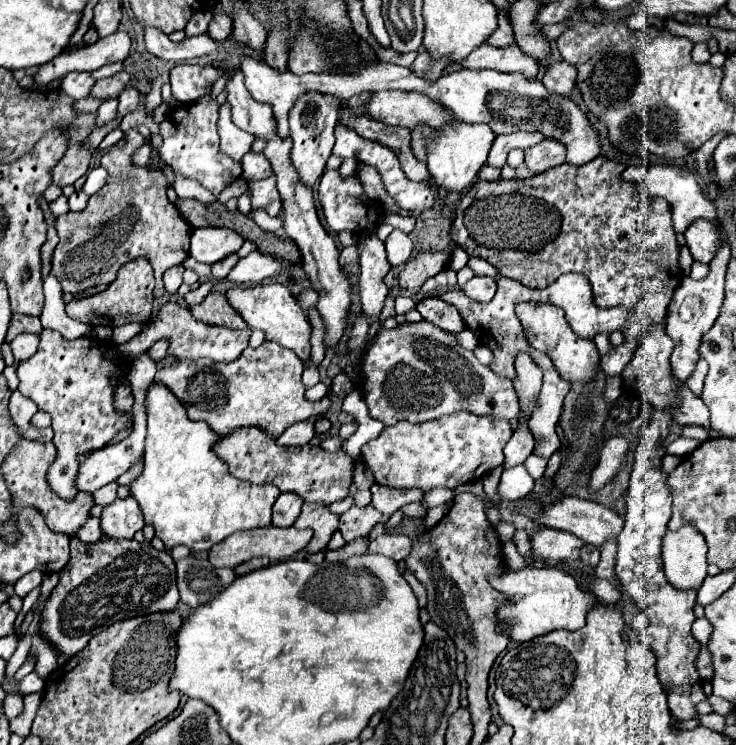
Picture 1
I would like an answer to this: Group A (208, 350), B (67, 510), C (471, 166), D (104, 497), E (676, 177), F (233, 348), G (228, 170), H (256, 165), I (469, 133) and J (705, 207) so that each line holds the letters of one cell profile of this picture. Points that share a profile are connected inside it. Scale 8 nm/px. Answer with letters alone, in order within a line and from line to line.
A F
B
C I
D
E J
G
H

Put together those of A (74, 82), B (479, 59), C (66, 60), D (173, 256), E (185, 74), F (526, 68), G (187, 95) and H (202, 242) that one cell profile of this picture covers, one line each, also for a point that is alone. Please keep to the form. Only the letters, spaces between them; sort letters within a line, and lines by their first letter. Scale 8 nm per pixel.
A
B F
C
D
E G
H

